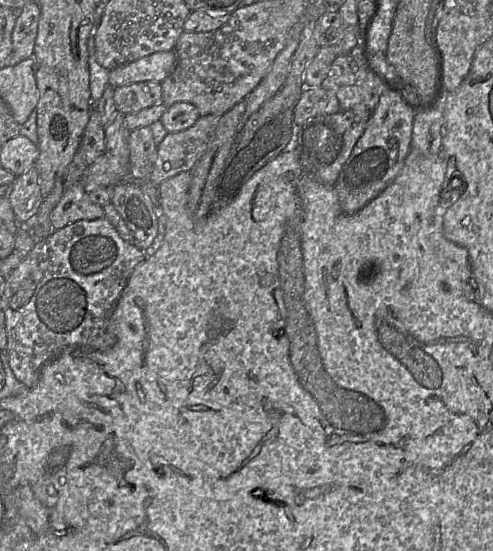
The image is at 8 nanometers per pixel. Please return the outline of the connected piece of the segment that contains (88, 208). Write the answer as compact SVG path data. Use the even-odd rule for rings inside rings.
M79 182L70 186L50 213L55 230L79 220L95 220L104 217L101 206L92 202Z

